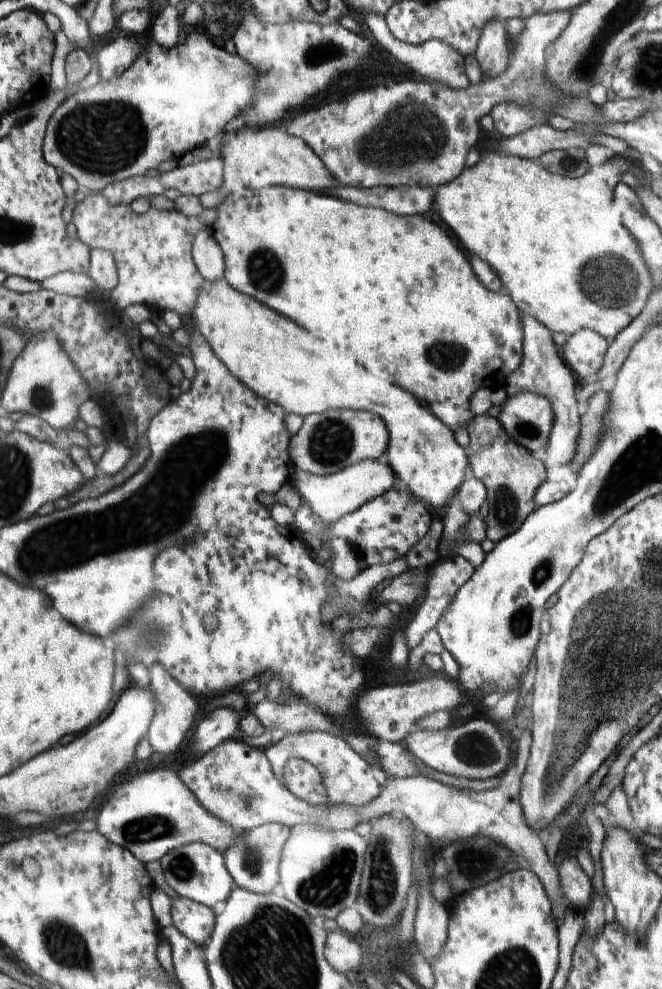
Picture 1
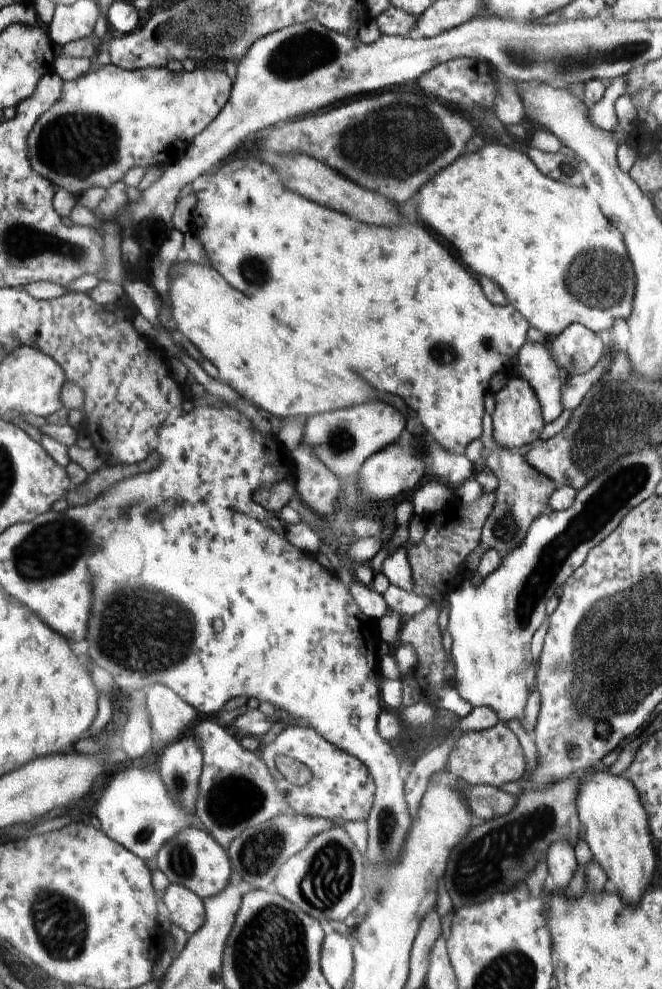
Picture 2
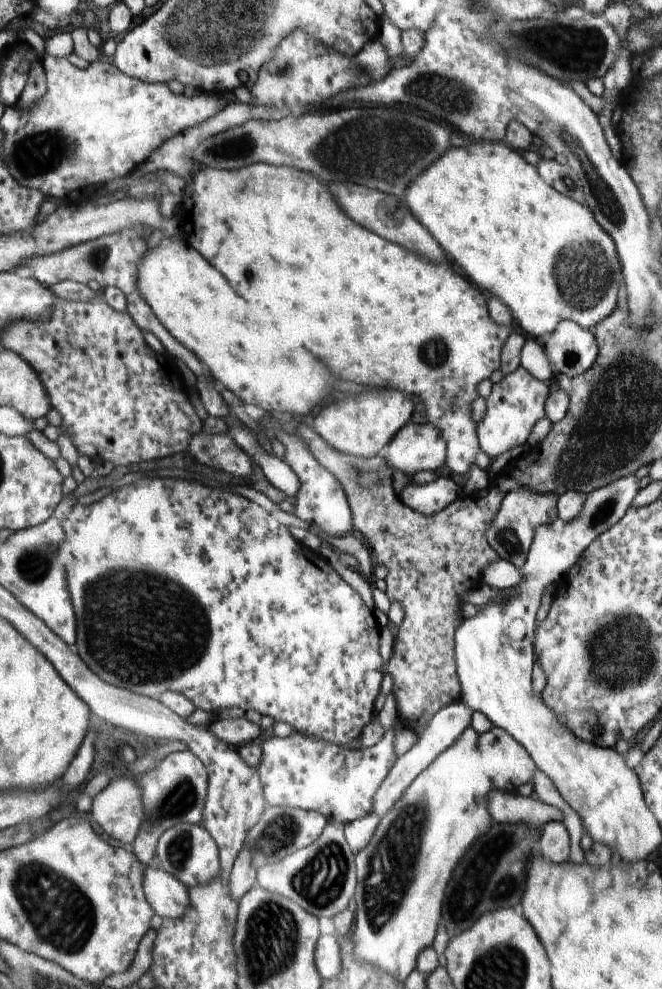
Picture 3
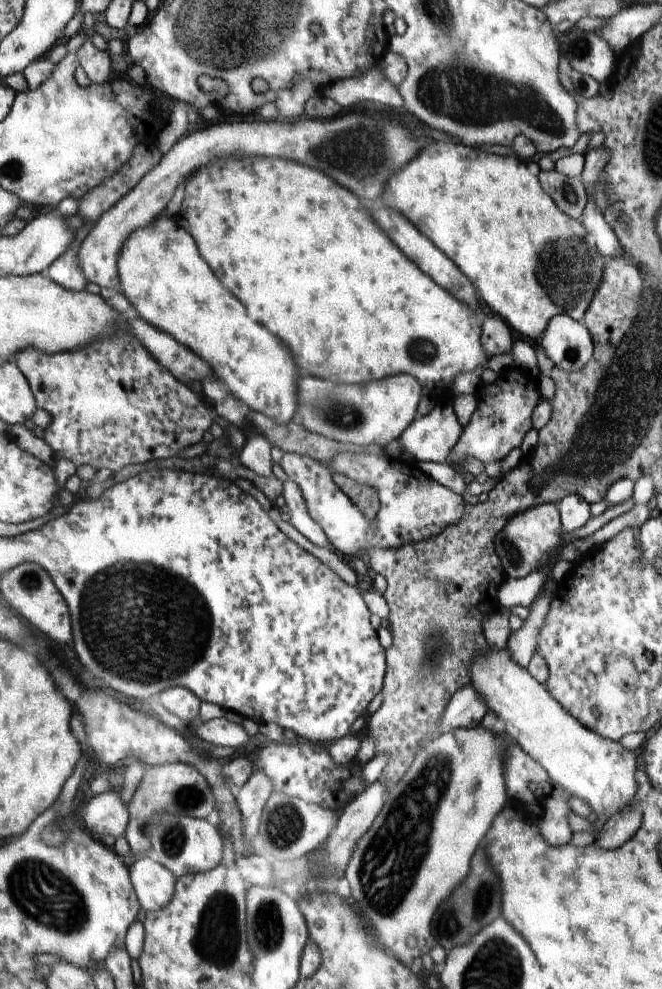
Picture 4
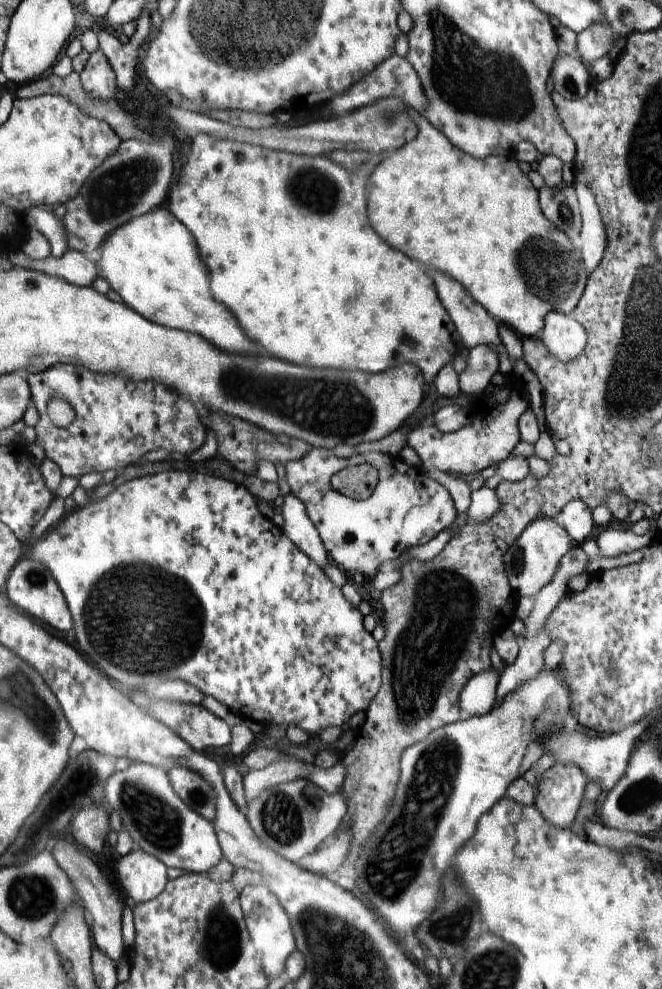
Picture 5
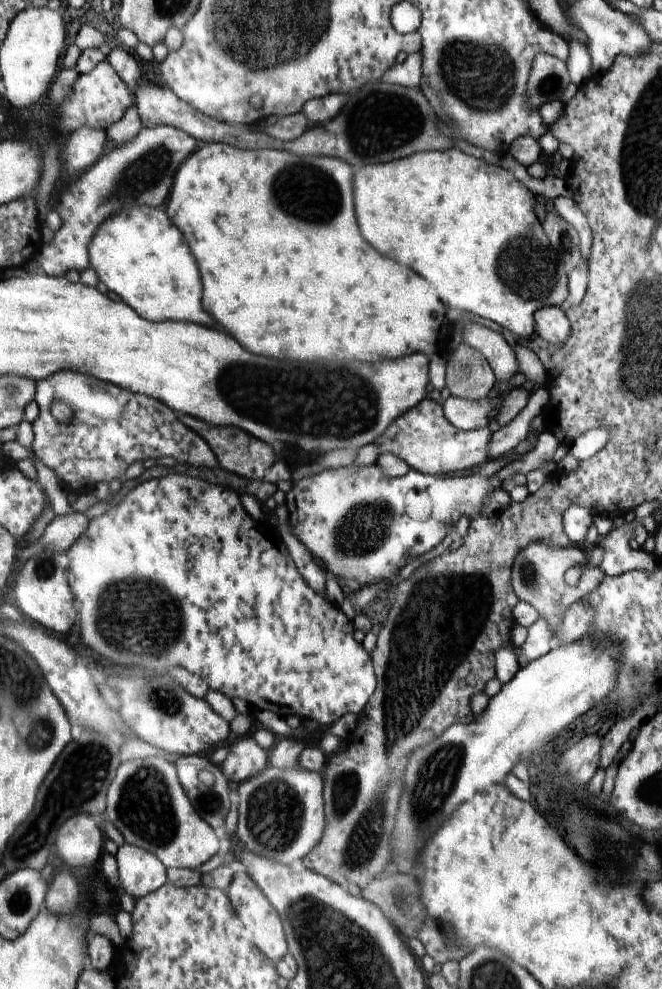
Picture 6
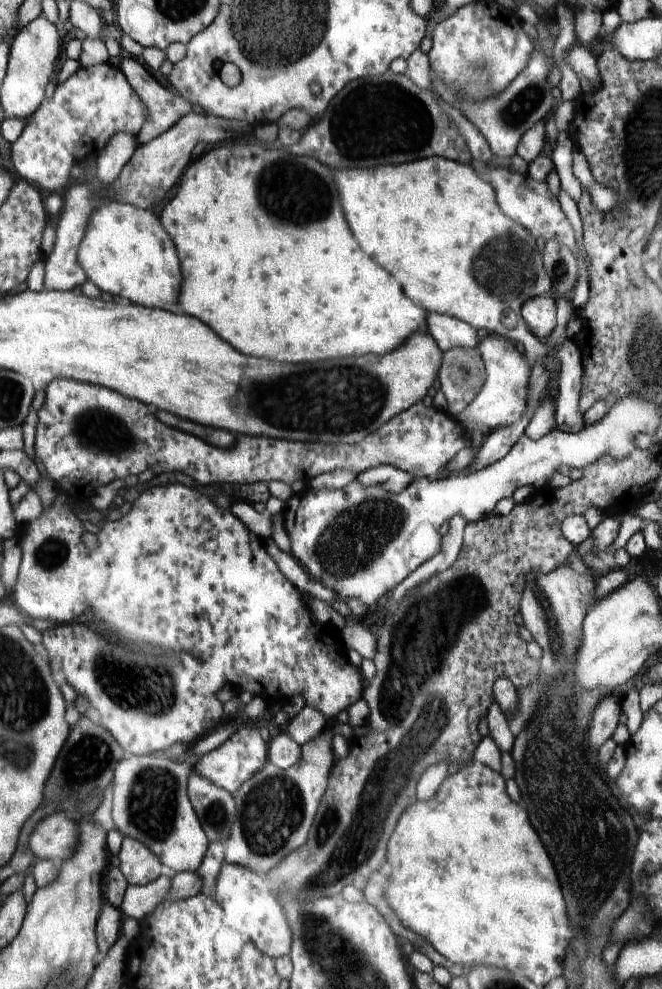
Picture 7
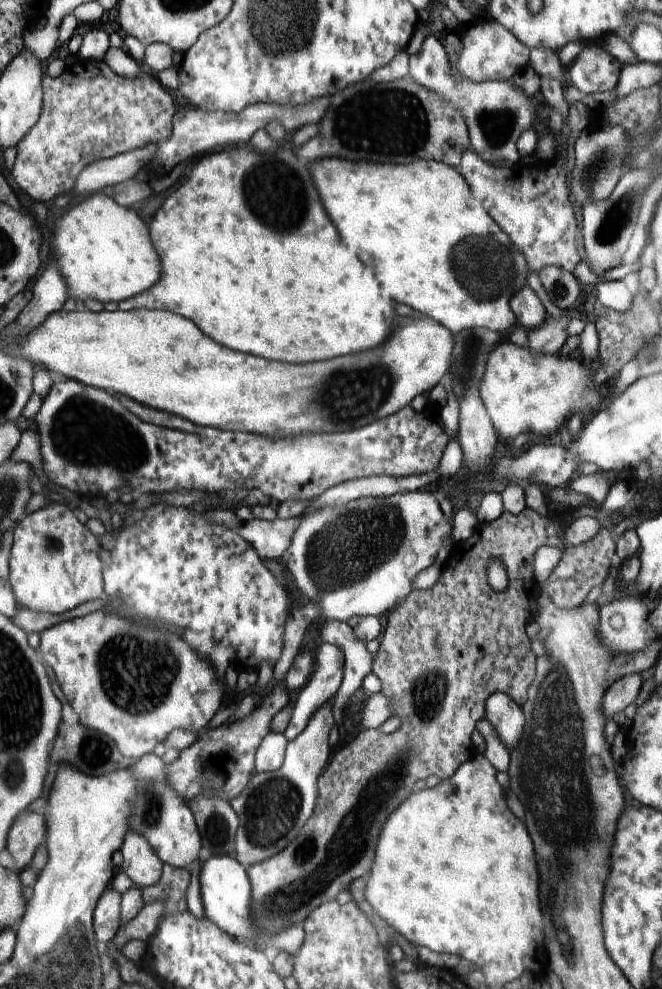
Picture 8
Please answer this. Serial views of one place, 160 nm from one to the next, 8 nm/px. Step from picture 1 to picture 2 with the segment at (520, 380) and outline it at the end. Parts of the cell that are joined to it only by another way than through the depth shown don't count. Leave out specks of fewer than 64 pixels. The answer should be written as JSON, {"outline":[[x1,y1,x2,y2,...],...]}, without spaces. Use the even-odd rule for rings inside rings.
{"outline":[[526,341,516,356,519,367,515,374,522,375,535,390,544,423,554,422,564,410,561,396,565,378,552,353,542,343]]}

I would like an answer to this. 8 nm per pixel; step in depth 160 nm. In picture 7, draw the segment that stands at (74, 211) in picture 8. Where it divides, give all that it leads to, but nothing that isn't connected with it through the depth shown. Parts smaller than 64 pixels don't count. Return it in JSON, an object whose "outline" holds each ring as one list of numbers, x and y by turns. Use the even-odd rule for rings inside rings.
{"outline":[[128,133,116,134,96,160,96,179,102,185,112,185,136,149,135,137],[114,200,100,203,90,213,85,236,77,248,77,261,87,280,101,292,122,296,137,305,178,312,180,262,174,242,164,232,158,211,133,208]]}

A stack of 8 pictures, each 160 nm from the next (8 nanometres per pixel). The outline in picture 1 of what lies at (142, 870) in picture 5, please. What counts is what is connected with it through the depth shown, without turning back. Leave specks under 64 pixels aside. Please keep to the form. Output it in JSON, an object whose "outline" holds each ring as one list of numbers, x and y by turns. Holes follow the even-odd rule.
{"outline":[[186,897,172,900,172,924,204,950,215,925,216,910]]}

